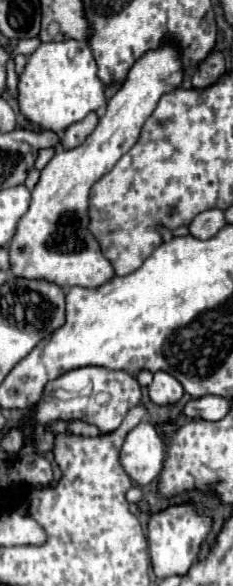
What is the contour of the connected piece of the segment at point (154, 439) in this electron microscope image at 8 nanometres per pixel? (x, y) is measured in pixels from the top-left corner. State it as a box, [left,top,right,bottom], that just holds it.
[121,423,163,485]

